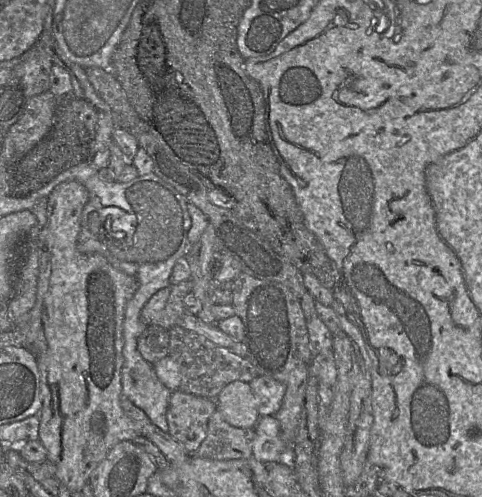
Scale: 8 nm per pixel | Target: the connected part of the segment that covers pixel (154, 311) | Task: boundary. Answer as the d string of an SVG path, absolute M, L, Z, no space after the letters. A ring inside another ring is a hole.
M187 280L178 284L170 284L152 296L145 304L141 312L141 320L148 326L157 325L166 330L177 326L178 320L187 312L185 309L184 298L192 292L192 281Z

